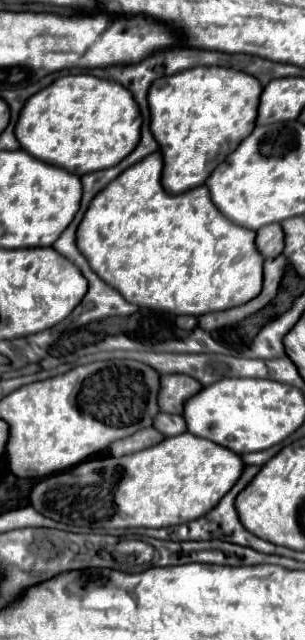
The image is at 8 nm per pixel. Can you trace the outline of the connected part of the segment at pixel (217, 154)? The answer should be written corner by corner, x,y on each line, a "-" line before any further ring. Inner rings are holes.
210,66
210,68
190,68
184,72
178,72
174,76
160,78
152,84
148,102
150,102
150,130
154,138
160,144
162,156
164,156
164,174
162,184
166,192
178,194
186,192
190,188
196,188
198,184
204,184
206,178
212,174
212,170
230,154
234,152
240,142
254,130
256,126
256,114
260,104
262,84
254,80
254,76
246,72
238,72
234,68
222,68
222,66

